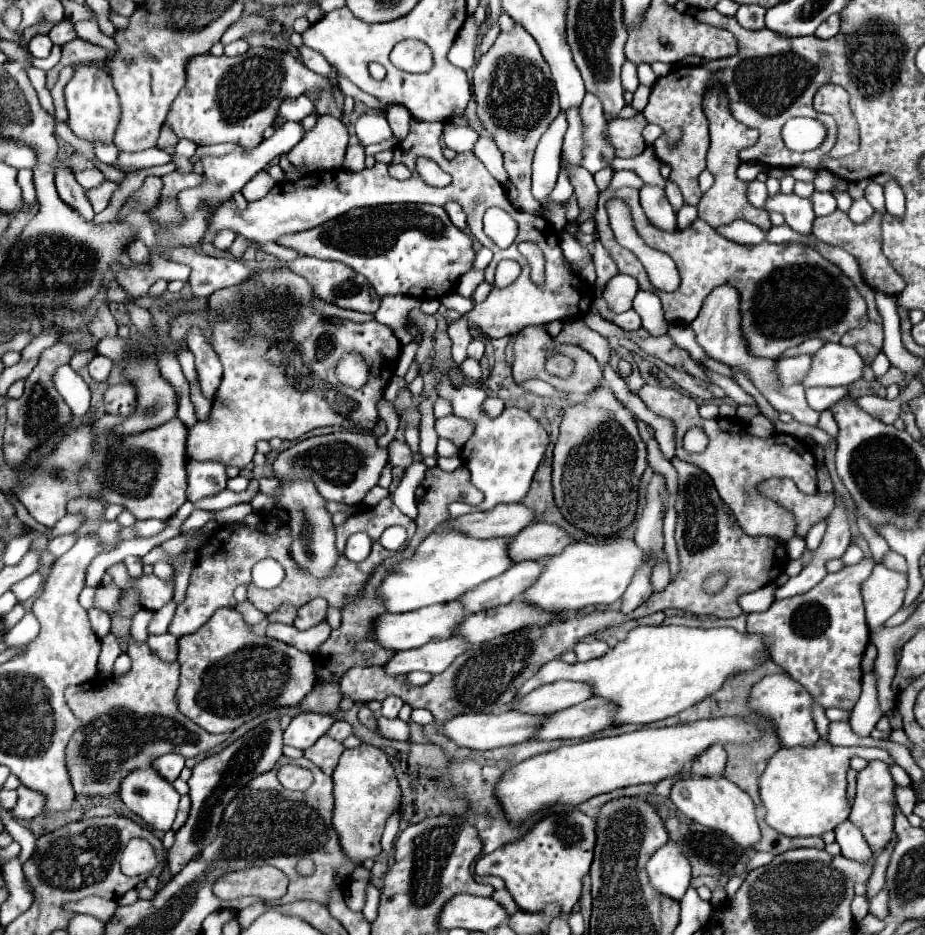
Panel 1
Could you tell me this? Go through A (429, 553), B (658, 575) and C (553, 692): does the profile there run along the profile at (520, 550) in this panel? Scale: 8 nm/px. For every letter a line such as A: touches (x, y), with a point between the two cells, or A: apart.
A: touches (508, 551)
B: apart
C: apart

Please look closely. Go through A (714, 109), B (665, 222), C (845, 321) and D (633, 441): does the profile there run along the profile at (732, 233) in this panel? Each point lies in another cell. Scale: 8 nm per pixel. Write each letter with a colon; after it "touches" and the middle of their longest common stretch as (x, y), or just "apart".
A: touches (746, 221)
B: apart
C: touches (736, 242)
D: apart

